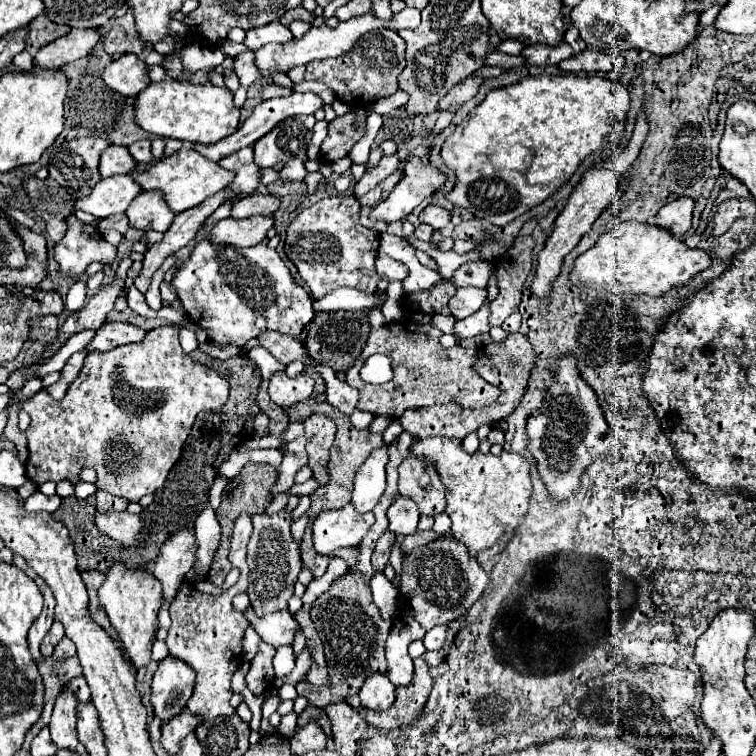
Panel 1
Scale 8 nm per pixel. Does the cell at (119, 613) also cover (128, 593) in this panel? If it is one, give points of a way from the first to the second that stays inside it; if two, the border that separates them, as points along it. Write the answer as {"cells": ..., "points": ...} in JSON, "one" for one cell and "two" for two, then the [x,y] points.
{"cells":"one","points":[[126,604]]}

